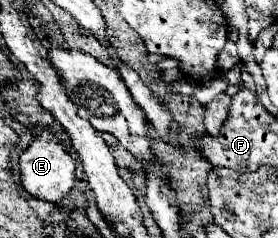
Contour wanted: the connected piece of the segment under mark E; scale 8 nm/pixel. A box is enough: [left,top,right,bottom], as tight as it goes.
[19,128,77,202]

